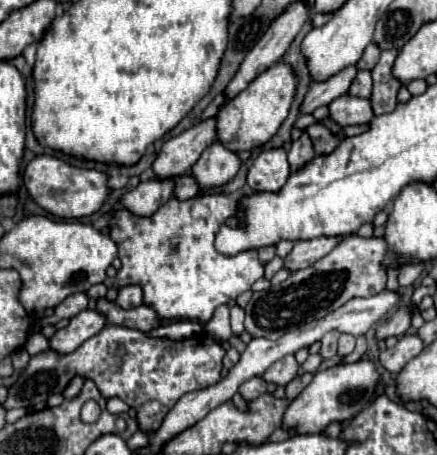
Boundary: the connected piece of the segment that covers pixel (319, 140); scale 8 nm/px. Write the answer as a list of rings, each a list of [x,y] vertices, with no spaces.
[[[312,124],[306,128],[308,136],[312,136],[312,146],[314,146],[314,154],[316,156],[322,156],[322,154],[328,154],[336,148],[336,144],[342,142],[342,138],[334,138],[330,134],[328,128],[320,126],[320,124]]]

